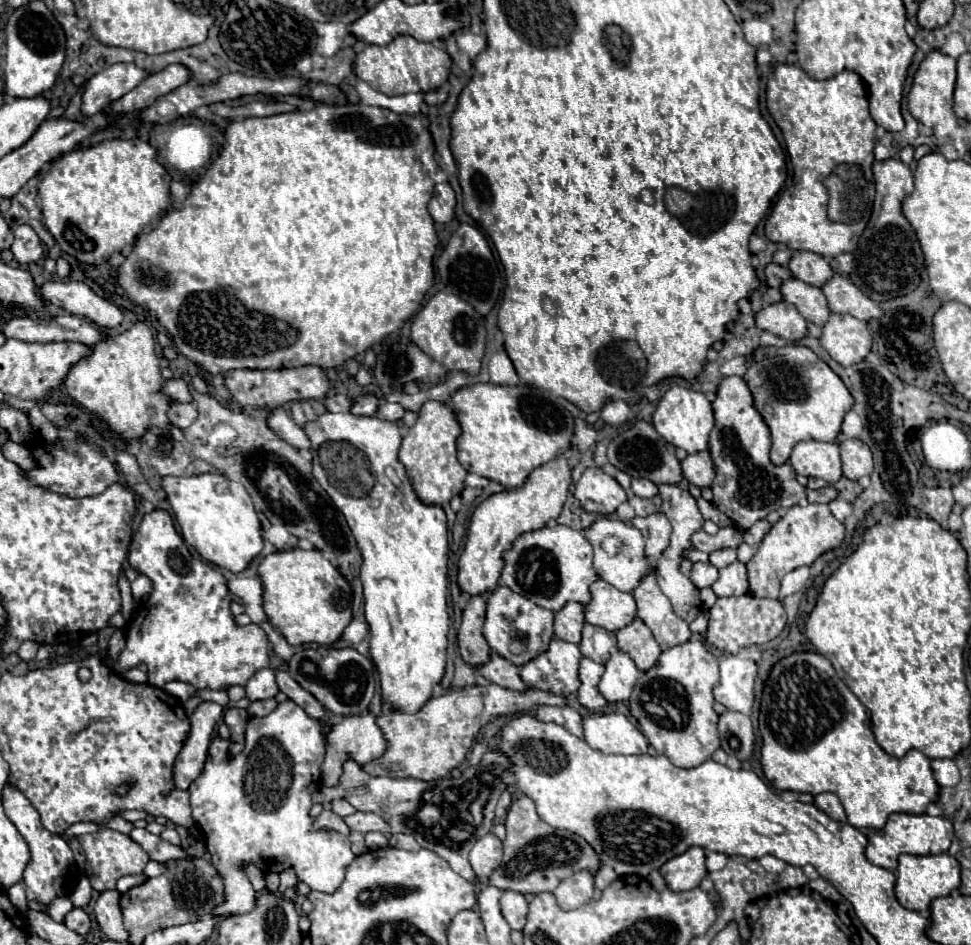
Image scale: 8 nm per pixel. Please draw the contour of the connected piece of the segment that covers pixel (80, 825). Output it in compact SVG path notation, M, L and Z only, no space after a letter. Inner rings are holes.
M77 822L73 826L69 826L65 830L67 836L81 836L81 834L91 834L91 832L97 832L99 830L99 824L95 822Z

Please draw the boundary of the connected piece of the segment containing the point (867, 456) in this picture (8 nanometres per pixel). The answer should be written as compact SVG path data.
M845 440L839 442L843 474L849 480L859 480L861 476L869 476L873 472L873 454L867 444L861 440Z

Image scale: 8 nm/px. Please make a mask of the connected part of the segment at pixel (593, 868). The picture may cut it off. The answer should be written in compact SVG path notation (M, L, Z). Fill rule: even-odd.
M517 796L505 818L507 826L507 860L489 878L489 886L499 890L513 890L519 894L551 892L565 878L571 878L579 870L589 870L593 876L599 872L599 854L581 836L569 830L551 828L535 810L535 804L527 796Z

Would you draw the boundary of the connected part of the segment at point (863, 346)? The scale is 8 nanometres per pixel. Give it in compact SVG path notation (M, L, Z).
M843 314L829 316L829 322L823 326L823 336L819 338L819 342L841 366L853 366L865 360L873 344L867 324Z

